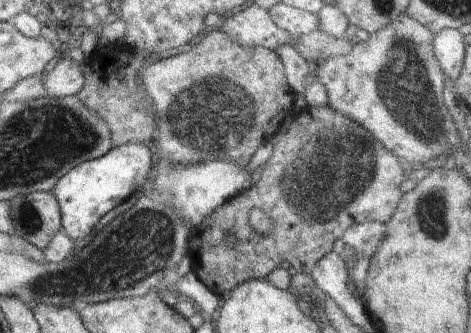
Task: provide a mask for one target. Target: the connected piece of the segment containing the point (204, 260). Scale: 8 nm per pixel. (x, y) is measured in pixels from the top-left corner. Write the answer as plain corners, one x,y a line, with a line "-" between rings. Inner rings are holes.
308,106
297,115
293,115
293,121
288,128
288,131
281,133
279,142
273,146
273,153
267,160
265,165
258,167
253,171
253,182
246,192
243,192
236,199
230,199
224,203
222,207
218,208
212,215
208,215
203,222
202,231
195,236
194,244
192,241
188,242
188,257
191,260
191,270
199,277
199,279
217,296
220,296
225,290
232,290
234,287
241,285
244,281
250,279
258,279
266,281
269,274
280,267
280,263
284,260
293,262
297,272
305,272
311,274
316,266
316,263
330,251
334,250
334,244
340,241
341,236
350,228
350,226
368,221
378,221
381,223
388,222
393,212
396,210
397,204
400,202
401,196
404,194
400,189
402,182
407,179
407,173
400,166
399,158
392,154
383,144
367,129
353,121
351,118
340,114
336,109
330,106
324,108
311,108
-
253,208
263,210
272,218
275,228
268,235
258,234
249,223
250,211
-
233,237
238,241
230,244
228,239

